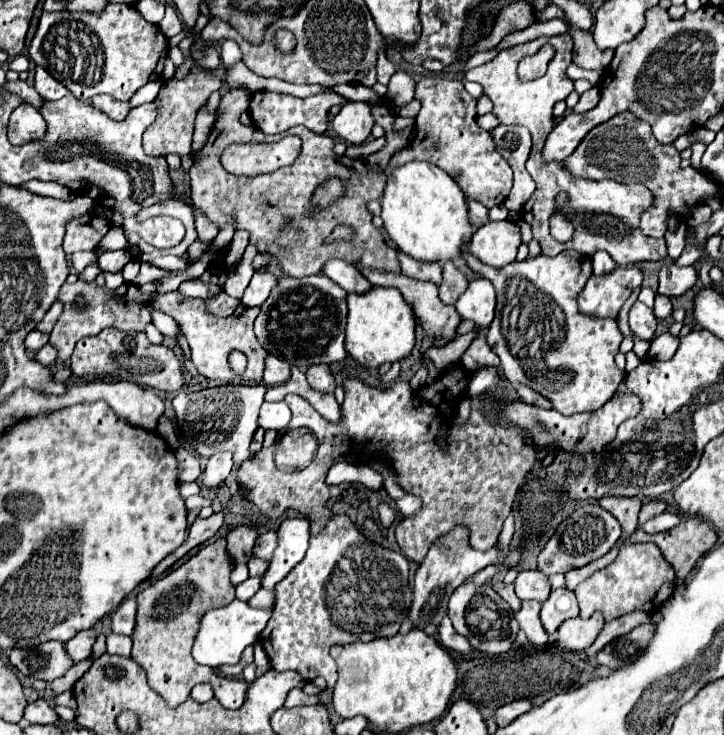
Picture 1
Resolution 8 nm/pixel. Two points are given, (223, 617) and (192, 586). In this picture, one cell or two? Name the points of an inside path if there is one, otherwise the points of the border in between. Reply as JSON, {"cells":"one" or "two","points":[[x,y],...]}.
{"cells":"two","points":[[217,670],[195,662],[192,655],[192,647],[200,630],[202,617],[215,608],[222,608],[231,604],[236,597]]}

